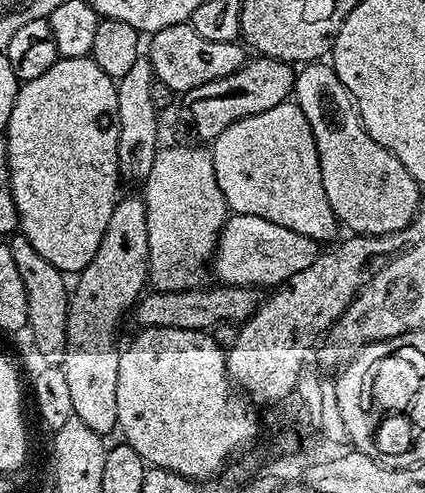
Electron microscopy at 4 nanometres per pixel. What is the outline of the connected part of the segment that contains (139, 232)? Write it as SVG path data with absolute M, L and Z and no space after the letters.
M138 195L119 196L112 219L108 219L108 231L104 231L96 255L92 255L92 263L77 274L75 285L73 282L66 310L66 356L60 362L61 369L68 375L74 416L103 435L115 432L118 424L116 375L120 345L114 342L118 320L147 288L149 263L146 202Z

